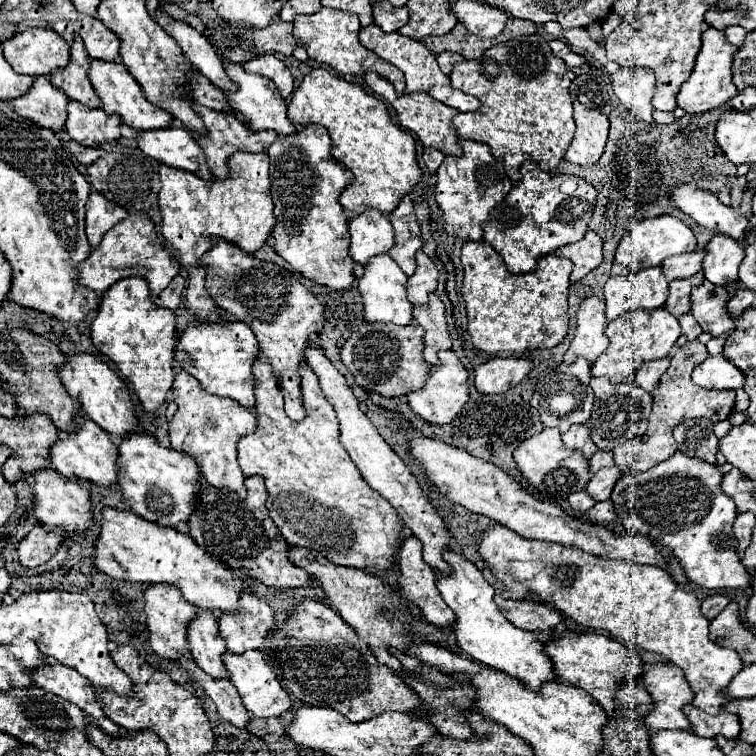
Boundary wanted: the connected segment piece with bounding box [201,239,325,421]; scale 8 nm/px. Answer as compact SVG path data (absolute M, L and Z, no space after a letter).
M217 239L217 245L207 251L201 261L209 273L211 297L221 309L251 327L263 357L271 363L273 373L279 379L287 415L293 421L301 421L301 417L307 417L307 413L301 403L299 369L305 363L305 349L309 347L309 341L325 327L323 305L311 291L305 289L303 283L297 281L291 271L281 269L275 263L259 261L227 241Z

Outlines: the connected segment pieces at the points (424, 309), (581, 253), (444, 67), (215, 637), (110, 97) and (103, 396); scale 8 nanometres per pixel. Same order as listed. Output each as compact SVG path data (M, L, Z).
M433 295L429 297L429 305L421 305L413 309L413 319L417 325L425 329L425 361L429 365L441 365L437 353L451 349L451 337L445 319L443 301Z
M587 231L587 235L571 245L559 247L555 253L561 257L567 257L573 261L573 273L571 273L571 283L579 281L581 277L585 277L589 271L593 271L601 261L601 247L603 241L595 231Z
M445 51L445 53L437 55L437 61L439 61L441 71L445 71L445 73L449 75L449 73L451 73L451 69L453 69L453 65L455 65L455 63L459 63L459 61L463 61L463 57L461 57L461 55L457 55L457 53Z
M201 611L191 623L187 641L195 663L213 679L229 679L229 671L223 665L223 655L227 653L225 639L219 637L217 621L211 611Z
M91 59L89 77L91 77L91 83L93 83L95 93L99 95L101 103L103 103L103 111L109 113L109 115L119 115L119 117L123 119L123 123L125 123L127 127L131 127L133 131L167 129L167 127L173 125L173 115L167 113L167 111L161 111L157 105L149 103L149 101L143 97L141 87L139 87L137 81L131 77L131 73L127 73L125 65Z
M77 355L77 357L67 357L67 363L59 369L61 381L65 389L71 393L71 397L81 397L81 411L101 425L103 431L111 433L117 439L123 439L127 433L139 431L139 421L135 415L135 407L131 403L129 391L121 377L109 369L109 365L97 361L93 355Z

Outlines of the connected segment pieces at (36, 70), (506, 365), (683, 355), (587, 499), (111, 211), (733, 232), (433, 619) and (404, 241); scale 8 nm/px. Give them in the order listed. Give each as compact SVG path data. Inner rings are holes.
M25 29L17 33L13 41L5 41L3 53L17 73L29 77L51 75L55 69L63 69L69 63L69 45L57 33L51 33L51 29Z
M497 357L475 369L475 387L481 393L505 393L509 387L517 385L531 369L533 363L529 359Z
M687 341L673 357L667 373L661 377L661 383L651 391L653 397L653 411L649 417L649 427L641 437L629 439L625 445L615 447L615 463L625 471L647 471L653 465L669 459L677 451L677 443L673 439L673 429L687 419L693 417L707 417L709 421L717 423L729 417L735 405L735 391L705 391L691 381L693 369L707 359L707 349L699 341Z
M585 491L571 493L571 495L567 497L567 501L569 501L569 505L571 505L575 511L581 511L581 513L589 511L589 509L597 503L597 501L593 501L593 497L591 497L589 493L585 493Z
M91 191L89 199L87 199L87 239L89 245L95 249L103 235L121 219L127 217L127 211L121 205L115 205L111 201L107 201L99 191Z
M695 185L675 187L669 197L683 213L693 217L701 227L713 229L721 235L729 235L739 243L743 243L743 237L751 227L751 223L743 215L739 215L733 207L723 205L717 195Z
M407 537L407 539L403 541L401 551L399 551L399 559L397 559L397 563L399 563L399 573L401 573L401 577L399 577L399 591L403 593L405 599L409 599L409 601L413 601L415 605L419 605L423 617L425 617L429 623L433 623L433 625L437 625L437 627L449 627L449 625L455 623L455 613L445 605L443 597L439 595L439 589L437 589L437 585L435 585L437 573L423 561L421 549L423 549L423 545L421 545L421 541L419 541L417 537Z
M405 195L399 207L389 215L389 221L395 229L395 245L389 251L389 255L411 277L417 267L415 255L423 249L423 241L421 241L421 229L417 223L415 207L409 195Z

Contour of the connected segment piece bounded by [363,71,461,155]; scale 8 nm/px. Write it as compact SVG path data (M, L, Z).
M369 71L363 73L363 79L365 79L367 87L375 95L379 95L381 99L385 99L385 101L389 101L393 105L393 109L397 111L397 117L399 117L401 127L407 129L407 131L411 131L411 133L415 133L425 147L439 149L445 155L461 155L461 145L457 141L457 133L453 129L453 123L451 123L453 117L459 113L457 109L447 107L447 105L439 103L437 99L429 97L427 93L421 93L421 91L419 93L403 93L403 95L397 95L395 93L395 87L385 77L381 77L379 73L373 73L373 71L371 73Z

